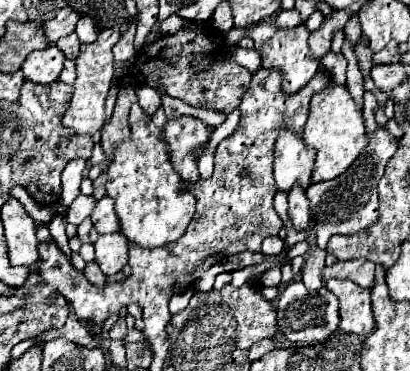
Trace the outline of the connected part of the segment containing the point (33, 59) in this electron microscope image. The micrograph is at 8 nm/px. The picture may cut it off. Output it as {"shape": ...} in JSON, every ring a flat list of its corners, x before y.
{"shape":[[52,44,44,50,36,50,28,54,28,58,22,64,22,72,26,80,50,84,52,80,58,80,62,64,64,64,64,54]]}

